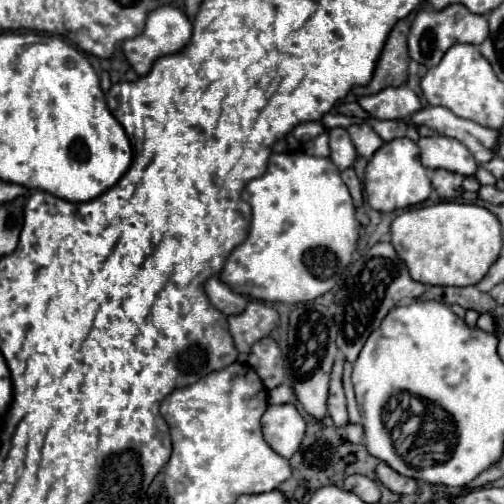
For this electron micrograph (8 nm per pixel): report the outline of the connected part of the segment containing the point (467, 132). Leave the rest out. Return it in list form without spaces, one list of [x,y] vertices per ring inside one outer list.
[[[427,106],[407,118],[409,126],[429,126],[443,136],[463,142],[479,164],[487,164],[493,158],[491,148],[497,146],[497,130],[479,126],[473,120],[455,116],[451,110],[441,106]]]

